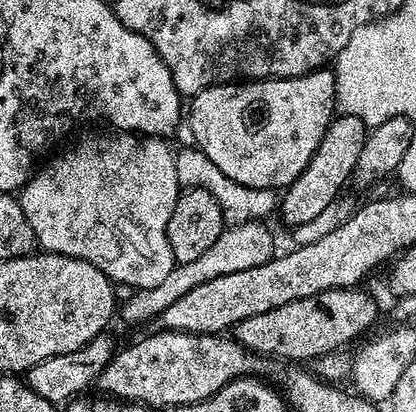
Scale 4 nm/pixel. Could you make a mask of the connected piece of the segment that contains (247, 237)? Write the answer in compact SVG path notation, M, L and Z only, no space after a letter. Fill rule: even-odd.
M254 220L245 222L244 225L232 225L225 228L220 237L216 239L215 244L198 257L196 261L188 261L186 263L175 264L172 272L164 277L160 284L154 288L135 290L123 304L118 307L118 315L128 323L142 323L144 321L155 320L160 312L168 309L173 301L189 290L194 289L198 285L202 285L205 281L210 281L215 277L222 277L229 273L238 273L243 269L252 269L257 265L266 264L268 260L275 256L274 239L271 231L263 220Z

